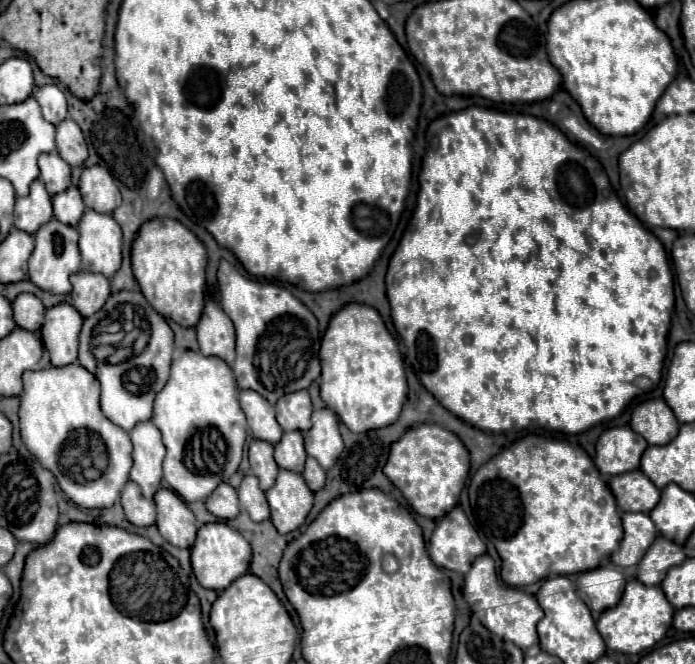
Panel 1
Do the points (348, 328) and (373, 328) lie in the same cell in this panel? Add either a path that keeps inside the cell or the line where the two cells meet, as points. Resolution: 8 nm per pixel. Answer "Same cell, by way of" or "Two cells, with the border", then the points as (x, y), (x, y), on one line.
Same cell, by way of (353, 335)

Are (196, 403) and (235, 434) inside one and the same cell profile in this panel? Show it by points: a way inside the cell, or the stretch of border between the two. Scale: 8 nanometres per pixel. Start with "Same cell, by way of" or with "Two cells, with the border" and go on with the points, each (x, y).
Same cell, by way of (225, 429)

